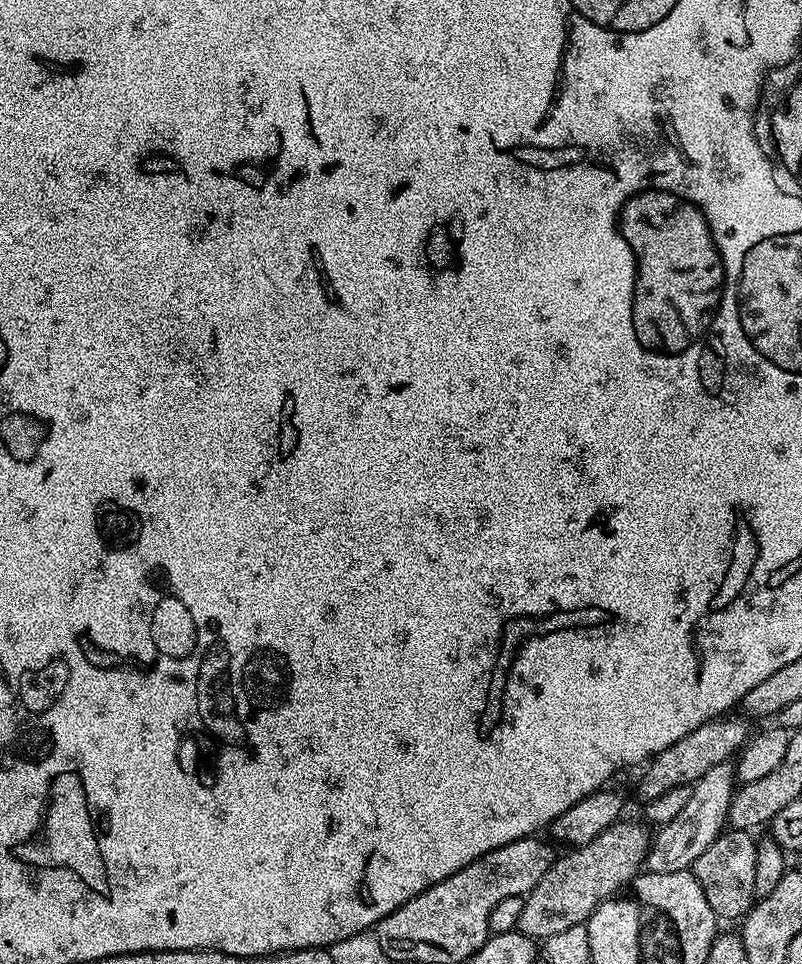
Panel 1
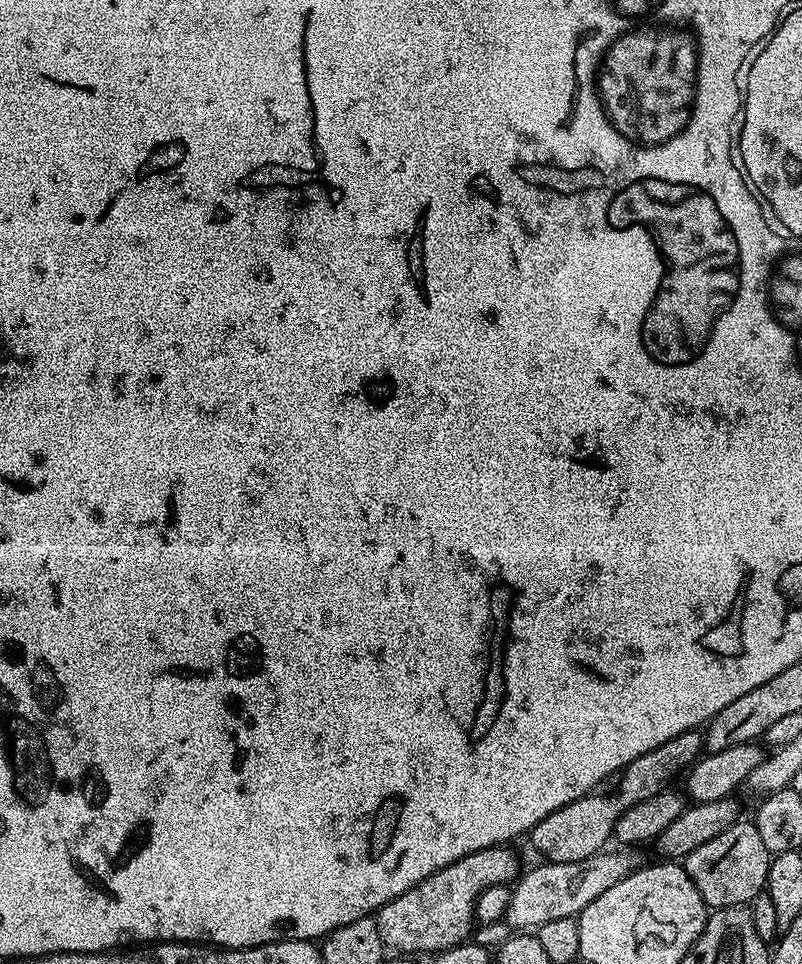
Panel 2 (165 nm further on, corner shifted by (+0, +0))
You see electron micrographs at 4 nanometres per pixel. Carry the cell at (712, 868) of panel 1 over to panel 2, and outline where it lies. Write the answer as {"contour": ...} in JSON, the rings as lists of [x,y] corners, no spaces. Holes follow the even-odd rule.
{"contour":[[[737,822],[718,838],[710,838],[703,846],[698,846],[682,861],[686,874],[694,882],[698,894],[702,894],[709,909],[739,908],[751,905],[753,898],[765,891],[768,882],[770,853],[758,835],[755,823]]]}

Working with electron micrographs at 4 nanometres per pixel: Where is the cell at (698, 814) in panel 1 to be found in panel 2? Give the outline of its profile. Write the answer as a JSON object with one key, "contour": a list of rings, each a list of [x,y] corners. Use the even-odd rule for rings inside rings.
{"contour":[[[611,850],[595,852],[593,856],[582,862],[562,862],[561,864],[540,862],[537,868],[532,868],[529,872],[527,869],[515,881],[512,888],[512,897],[506,917],[507,927],[512,930],[535,930],[541,928],[546,922],[555,922],[557,918],[579,917],[580,912],[586,910],[586,906],[590,906],[590,902],[594,902],[594,898],[598,898],[598,894],[606,894],[606,890],[610,890],[610,886],[614,886],[614,882],[622,882],[622,878],[626,878],[631,872],[635,872],[637,868],[641,867],[642,860],[636,853],[639,851],[616,851],[620,852],[611,852]]]}

